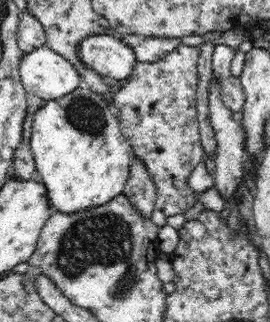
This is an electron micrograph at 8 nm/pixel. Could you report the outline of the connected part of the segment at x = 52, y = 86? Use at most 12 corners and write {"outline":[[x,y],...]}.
{"outline":[[45,45],[20,59],[30,94],[56,100],[80,74]]}

